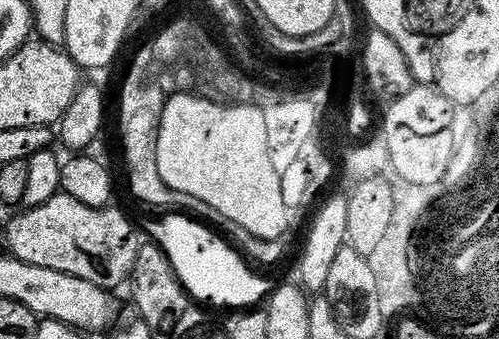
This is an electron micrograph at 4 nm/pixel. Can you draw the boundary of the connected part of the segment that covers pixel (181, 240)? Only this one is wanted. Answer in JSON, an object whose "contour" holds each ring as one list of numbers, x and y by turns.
{"contour":[[167,212,162,217,155,226,154,241,167,253,179,283,196,302,211,308,251,308,270,295,272,283,254,274,248,259,226,237,216,234,210,225,178,212]]}

